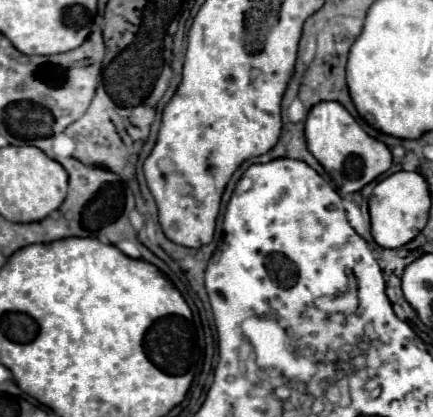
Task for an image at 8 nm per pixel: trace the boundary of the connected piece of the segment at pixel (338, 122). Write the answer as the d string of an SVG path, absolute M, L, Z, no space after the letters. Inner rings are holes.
M322 101L310 109L304 123L304 137L308 151L318 159L318 163L332 177L342 193L360 191L392 165L390 149L382 141L370 137L358 125L358 121L336 101Z

